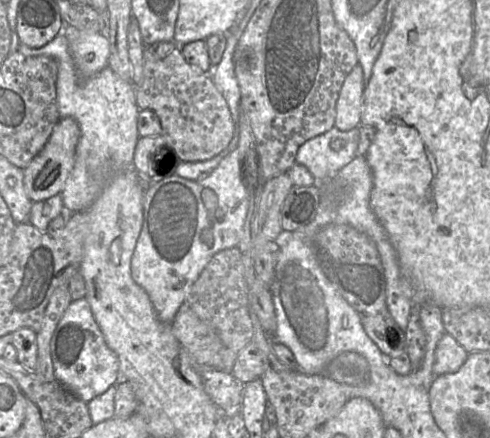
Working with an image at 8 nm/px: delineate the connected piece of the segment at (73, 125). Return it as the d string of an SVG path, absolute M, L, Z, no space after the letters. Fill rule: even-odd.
M72 117L60 118L52 134L39 152L24 170L24 188L32 202L47 200L61 194L75 163L76 147L81 137L78 122Z

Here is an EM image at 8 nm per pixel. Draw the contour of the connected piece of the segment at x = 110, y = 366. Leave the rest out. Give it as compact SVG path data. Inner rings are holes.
M85 297L70 303L52 335L50 349L55 380L85 403L120 382L118 357L108 347Z

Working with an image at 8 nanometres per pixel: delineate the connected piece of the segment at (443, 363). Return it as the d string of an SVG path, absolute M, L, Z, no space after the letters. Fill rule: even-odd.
M445 333L439 340L433 371L436 376L457 372L466 362L469 353L453 338Z

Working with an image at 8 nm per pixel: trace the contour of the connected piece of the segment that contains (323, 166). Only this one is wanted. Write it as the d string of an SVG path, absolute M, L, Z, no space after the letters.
M336 126L306 141L297 151L296 162L304 165L316 179L333 178L357 156L359 128L341 131Z

